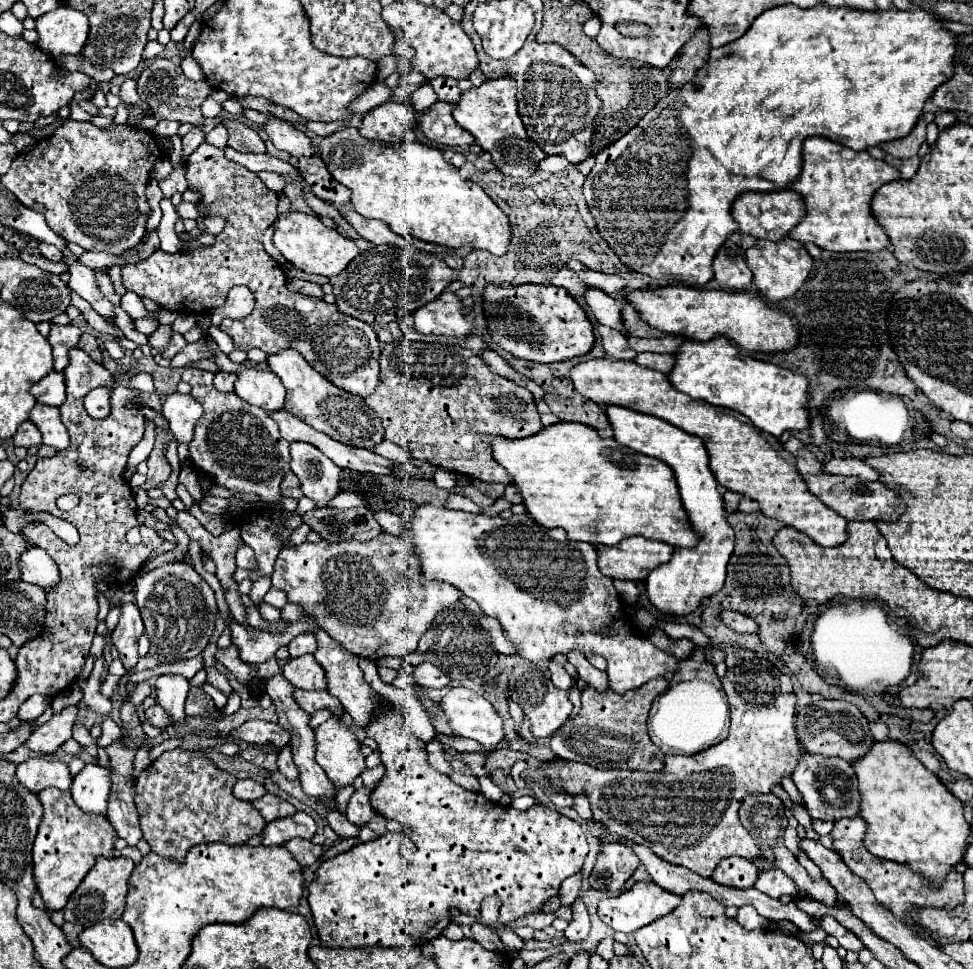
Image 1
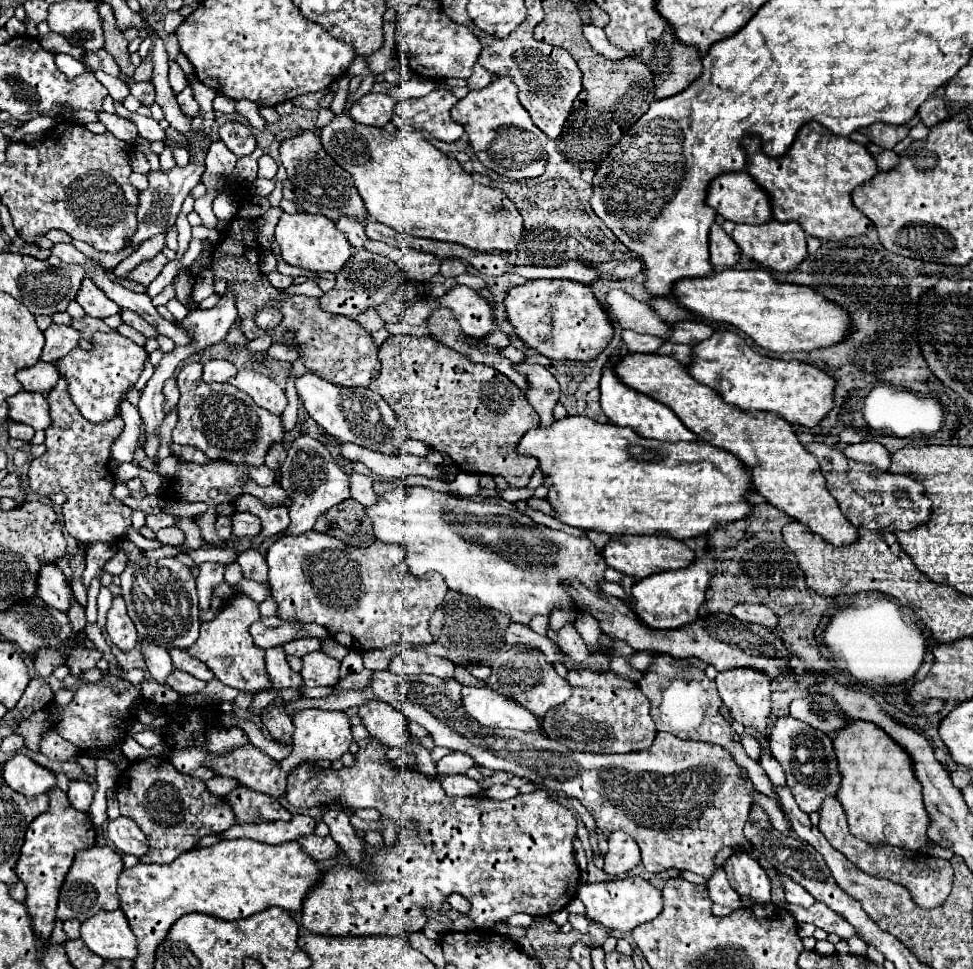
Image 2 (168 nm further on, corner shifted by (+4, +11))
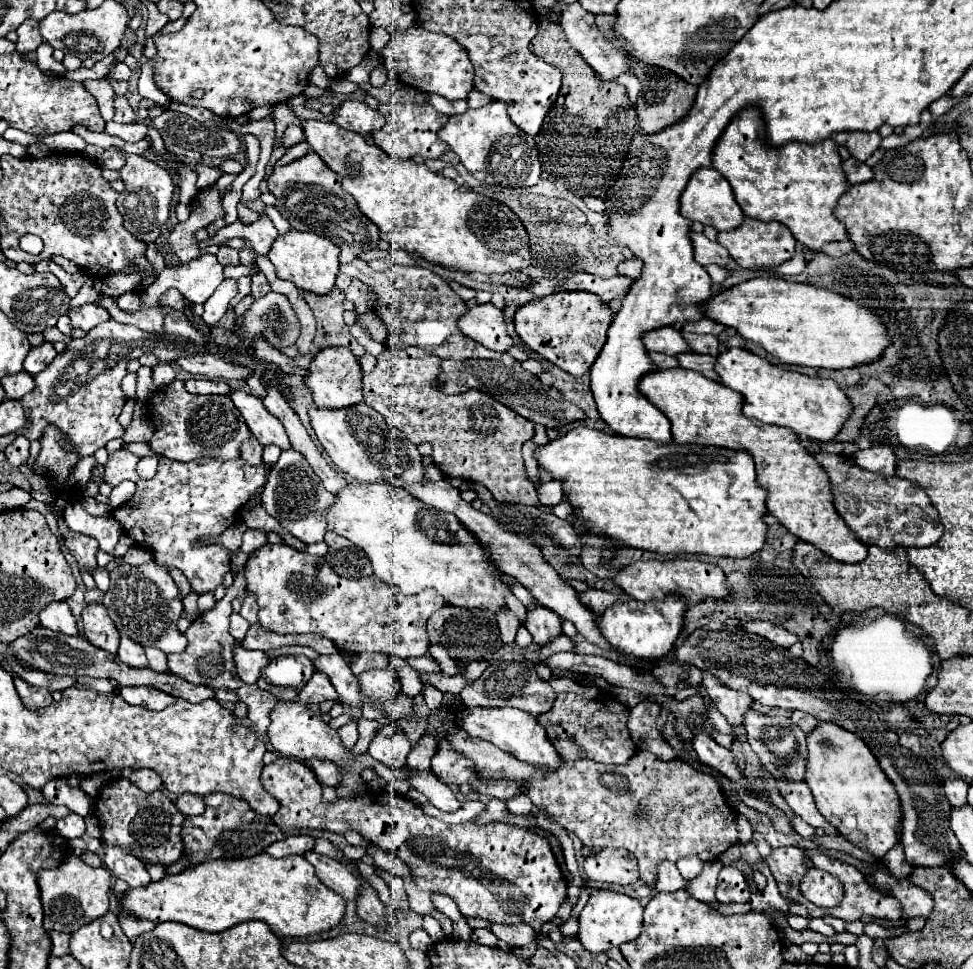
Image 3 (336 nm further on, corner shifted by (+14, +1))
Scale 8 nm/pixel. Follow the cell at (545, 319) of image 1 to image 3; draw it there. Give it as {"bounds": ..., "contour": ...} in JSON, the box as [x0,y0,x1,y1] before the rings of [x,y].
{"bounds":[513,291,611,377],"contour":[[[559,291],[517,307],[513,323],[517,335],[531,351],[573,377],[581,377],[601,353],[611,319],[611,309],[601,303],[597,295],[587,291]]]}

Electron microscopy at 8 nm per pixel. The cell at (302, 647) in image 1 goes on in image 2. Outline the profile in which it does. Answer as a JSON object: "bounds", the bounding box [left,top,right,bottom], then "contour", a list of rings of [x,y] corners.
{"bounds":[285,637,321,657],"contour":[[[305,637],[305,639],[295,639],[295,641],[285,643],[285,653],[295,655],[295,657],[303,657],[303,655],[319,651],[319,649],[321,649],[321,641],[315,637]]]}

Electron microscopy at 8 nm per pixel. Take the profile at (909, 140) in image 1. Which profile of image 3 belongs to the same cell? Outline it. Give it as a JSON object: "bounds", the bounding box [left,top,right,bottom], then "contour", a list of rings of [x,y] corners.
{"bounds":[833,131,881,161],"contour":[[[855,131],[855,133],[835,133],[833,135],[833,141],[837,145],[845,145],[855,159],[867,161],[873,155],[873,151],[879,147],[881,133],[879,131],[873,131],[873,133],[863,133],[863,131]]]}

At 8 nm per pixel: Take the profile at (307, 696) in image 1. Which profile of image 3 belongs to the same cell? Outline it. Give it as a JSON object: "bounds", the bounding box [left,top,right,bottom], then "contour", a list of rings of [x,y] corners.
{"bounds":[235,645,273,683],"contour":[[[237,645],[235,649],[235,665],[237,673],[245,683],[255,683],[261,677],[261,671],[265,665],[269,665],[273,657],[269,657],[265,651],[247,651]]]}

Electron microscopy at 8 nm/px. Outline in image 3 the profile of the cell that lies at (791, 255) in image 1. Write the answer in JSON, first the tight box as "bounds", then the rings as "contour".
{"bounds":[717,217,795,269],"contour":[[[745,217],[743,225],[735,231],[727,231],[727,233],[719,233],[717,235],[719,245],[723,245],[729,255],[735,259],[737,265],[745,267],[745,269],[769,269],[769,267],[779,267],[785,261],[789,261],[795,255],[795,237],[791,235],[791,231],[781,225],[781,223],[763,223],[763,221],[753,221],[751,217]]]}

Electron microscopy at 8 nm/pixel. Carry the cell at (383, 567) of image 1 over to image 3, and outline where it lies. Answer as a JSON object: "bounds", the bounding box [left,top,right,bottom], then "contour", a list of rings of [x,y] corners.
{"bounds":[247,543,445,659],"contour":[[[267,543],[251,555],[247,589],[257,595],[261,627],[277,635],[319,633],[329,637],[335,647],[347,655],[367,651],[383,651],[403,659],[427,655],[427,619],[445,605],[445,599],[433,589],[403,595],[395,585],[389,585],[375,575],[359,579],[339,577],[329,563],[325,563],[325,557],[297,551],[285,543]]]}

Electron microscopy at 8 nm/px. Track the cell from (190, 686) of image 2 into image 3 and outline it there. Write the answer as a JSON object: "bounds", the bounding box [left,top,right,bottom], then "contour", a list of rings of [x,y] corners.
{"bounds":[7,625,213,703],"contour":[[[37,625],[33,629],[33,633],[21,635],[15,641],[7,643],[9,647],[9,655],[13,659],[19,659],[21,665],[29,667],[29,669],[43,669],[47,673],[55,673],[55,675],[69,675],[69,677],[79,677],[79,675],[87,675],[87,677],[113,677],[121,687],[131,687],[131,685],[149,685],[155,687],[159,691],[165,691],[173,697],[183,697],[191,703],[201,703],[203,699],[211,699],[213,697],[213,689],[205,687],[205,685],[193,685],[173,673],[157,673],[153,669],[129,669],[129,665],[121,663],[117,655],[111,655],[95,645],[91,645],[85,637],[71,637],[65,633],[57,633],[51,631],[43,625]]]}

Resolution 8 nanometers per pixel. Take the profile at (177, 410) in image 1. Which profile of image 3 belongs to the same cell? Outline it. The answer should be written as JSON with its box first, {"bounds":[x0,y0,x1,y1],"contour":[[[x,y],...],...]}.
{"bounds":[105,449,267,593],"contour":[[[119,449],[109,455],[109,463],[105,465],[105,481],[111,487],[119,485],[123,479],[137,483],[135,495],[115,509],[113,517],[137,545],[143,545],[153,553],[157,563],[181,569],[197,593],[215,591],[223,583],[223,575],[229,571],[229,553],[221,545],[199,545],[197,541],[203,535],[217,537],[229,525],[239,521],[239,509],[267,481],[265,465],[253,467],[243,459],[201,459],[193,463],[177,463],[161,457],[157,475],[145,481],[135,471],[139,460],[127,449]]]}

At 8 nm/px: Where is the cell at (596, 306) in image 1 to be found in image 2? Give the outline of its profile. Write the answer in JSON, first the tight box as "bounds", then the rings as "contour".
{"bounds":[607,289,671,341],"contour":[[[613,289],[607,295],[607,303],[609,303],[613,319],[617,319],[621,329],[655,335],[655,337],[661,337],[663,341],[667,341],[667,335],[671,335],[669,323],[659,319],[659,315],[655,315],[655,311],[651,311],[651,307],[647,303],[633,299],[625,291]]]}

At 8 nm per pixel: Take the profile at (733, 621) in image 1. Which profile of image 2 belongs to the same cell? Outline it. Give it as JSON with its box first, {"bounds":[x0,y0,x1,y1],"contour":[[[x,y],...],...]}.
{"bounds":[731,605,779,629],"contour":[[[735,605],[731,613],[745,623],[759,623],[769,629],[775,629],[779,625],[779,617],[769,607],[763,605]]]}

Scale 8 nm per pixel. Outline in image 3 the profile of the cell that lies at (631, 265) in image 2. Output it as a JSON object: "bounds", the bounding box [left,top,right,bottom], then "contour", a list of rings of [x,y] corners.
{"bounds":[617,259,643,281],"contour":[[[629,259],[629,261],[623,261],[623,263],[617,267],[617,273],[635,281],[635,279],[641,275],[641,267],[643,267],[643,263],[641,263],[639,259]]]}

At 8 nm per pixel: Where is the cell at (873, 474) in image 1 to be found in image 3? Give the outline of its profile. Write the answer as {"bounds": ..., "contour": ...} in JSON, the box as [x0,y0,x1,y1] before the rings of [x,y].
{"bounds":[853,445,897,475],"contour":[[[875,445],[875,447],[869,447],[869,449],[863,449],[863,451],[857,451],[853,455],[853,461],[857,467],[865,469],[865,471],[871,471],[871,473],[879,473],[879,475],[895,475],[895,465],[897,465],[897,459],[895,459],[895,453],[891,447],[885,447],[885,445]]]}

